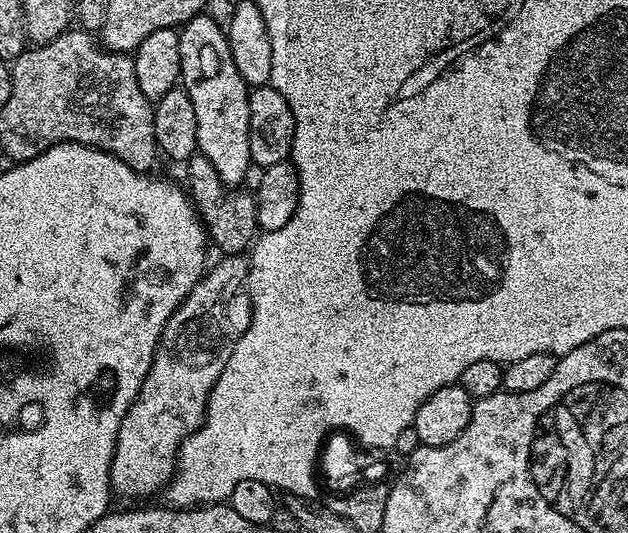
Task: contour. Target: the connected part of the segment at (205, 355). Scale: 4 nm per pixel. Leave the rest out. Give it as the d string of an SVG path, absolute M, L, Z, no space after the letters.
M243 254L224 255L221 260L223 261L215 269L212 267L204 275L197 286L193 286L193 290L183 299L181 306L177 306L177 310L169 318L169 322L165 322L165 330L161 334L159 345L153 354L153 362L149 366L149 374L145 374L145 382L141 386L139 397L129 406L129 410L121 422L121 430L117 430L117 446L115 447L113 462L111 463L111 491L116 497L151 496L154 492L162 493L166 489L168 482L175 474L175 462L179 459L180 446L202 426L203 415L207 412L209 394L213 390L213 386L217 386L217 378L221 378L221 370L225 370L225 362L229 362L229 354L233 354L237 342L243 337L245 330L249 326L251 321L251 293L247 290L247 279L249 278L251 265L248 257Z

